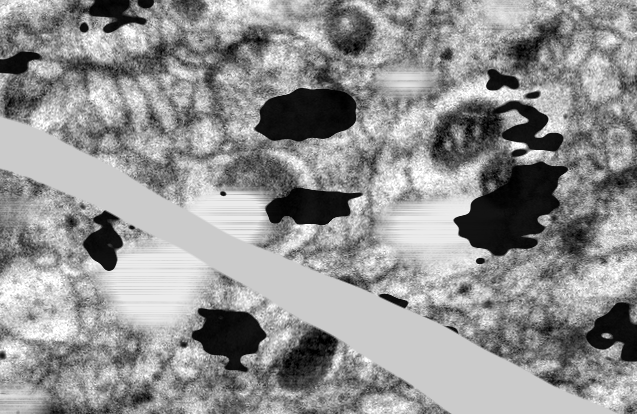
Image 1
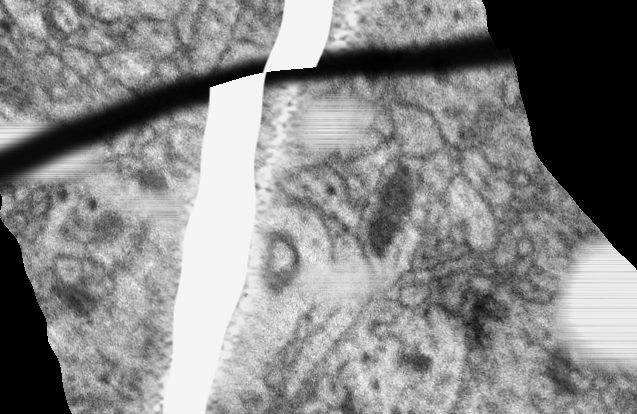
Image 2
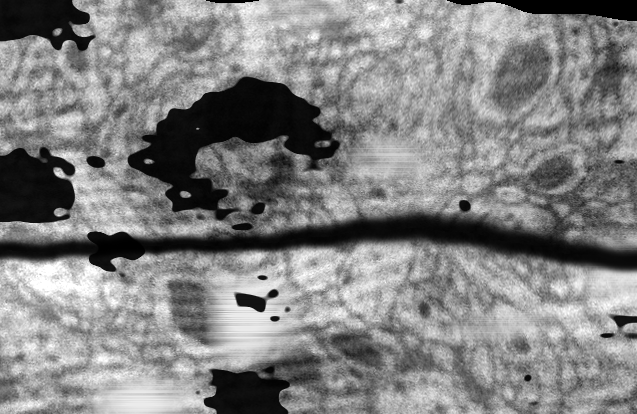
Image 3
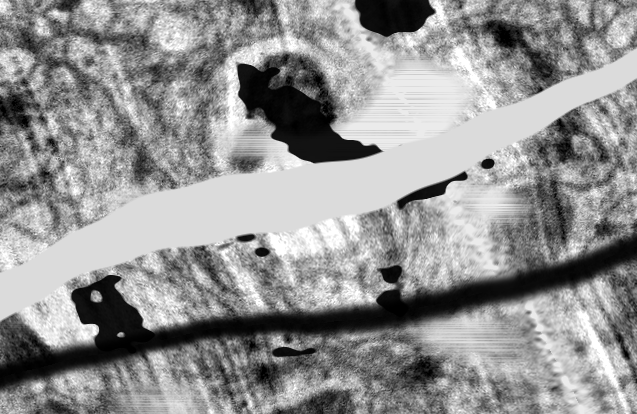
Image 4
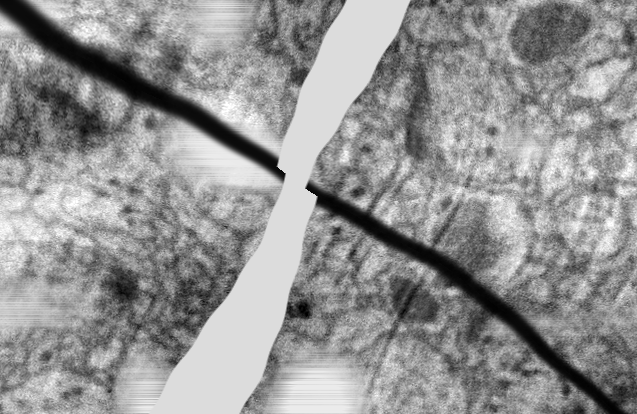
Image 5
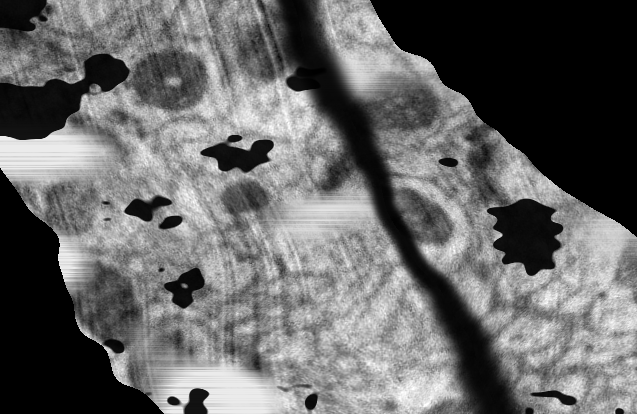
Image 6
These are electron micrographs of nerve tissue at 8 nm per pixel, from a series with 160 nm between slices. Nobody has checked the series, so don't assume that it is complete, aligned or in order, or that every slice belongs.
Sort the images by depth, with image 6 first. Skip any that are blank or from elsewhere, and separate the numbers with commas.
6, 4, 1, 5, 2, 3

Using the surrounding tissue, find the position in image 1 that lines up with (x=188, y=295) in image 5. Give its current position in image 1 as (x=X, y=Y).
(x=500, y=337)

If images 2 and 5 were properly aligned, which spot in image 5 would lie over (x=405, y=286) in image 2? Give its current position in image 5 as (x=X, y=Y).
(x=179, y=240)

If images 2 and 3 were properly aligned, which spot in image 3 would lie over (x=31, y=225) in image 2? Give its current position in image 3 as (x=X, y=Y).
(x=283, y=26)

